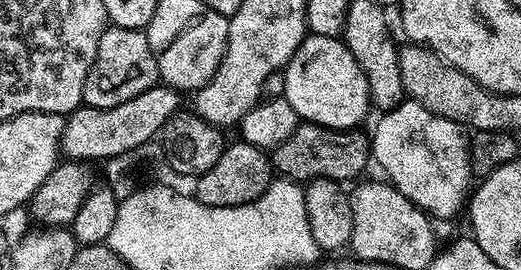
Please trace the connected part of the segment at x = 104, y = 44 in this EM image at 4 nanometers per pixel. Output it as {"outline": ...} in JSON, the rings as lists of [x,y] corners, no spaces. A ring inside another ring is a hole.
{"outline":[[[109,27],[97,43],[97,59],[83,84],[83,105],[98,109],[117,107],[117,103],[129,103],[137,95],[152,89],[159,81],[157,59],[147,42],[146,32],[137,29]]]}

